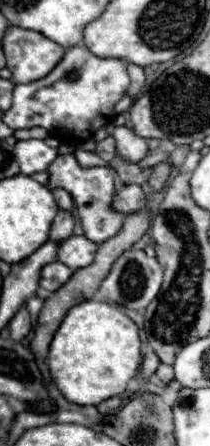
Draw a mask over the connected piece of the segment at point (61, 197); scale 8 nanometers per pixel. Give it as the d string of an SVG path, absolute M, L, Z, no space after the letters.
M53 189L53 197L61 209L67 209L67 211L73 209L73 199L65 189Z

